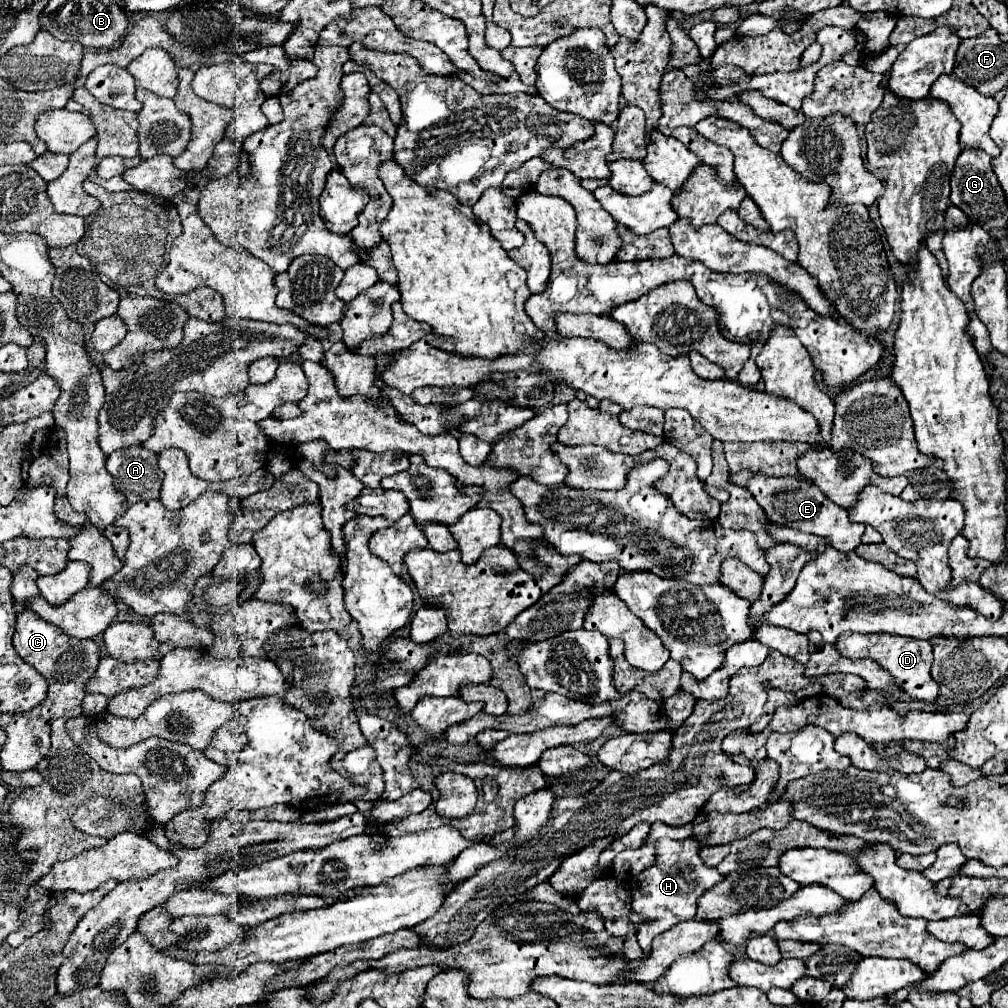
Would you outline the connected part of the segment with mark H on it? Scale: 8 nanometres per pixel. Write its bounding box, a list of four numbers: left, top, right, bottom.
[631,838,723,954]

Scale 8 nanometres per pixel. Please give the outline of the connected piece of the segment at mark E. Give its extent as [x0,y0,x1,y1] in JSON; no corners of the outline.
[731,474,865,552]

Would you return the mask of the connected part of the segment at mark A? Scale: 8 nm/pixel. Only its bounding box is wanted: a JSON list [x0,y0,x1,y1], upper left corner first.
[107,444,163,504]

